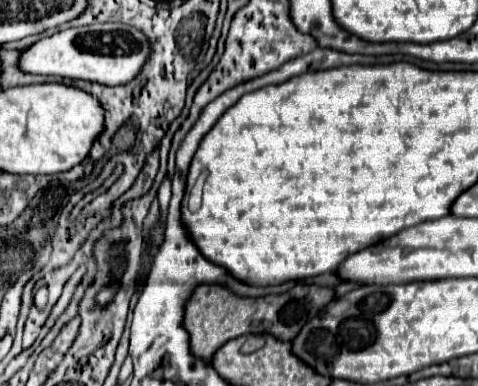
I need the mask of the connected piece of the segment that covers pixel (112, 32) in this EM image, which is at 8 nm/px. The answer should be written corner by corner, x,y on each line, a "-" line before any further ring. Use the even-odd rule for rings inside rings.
90,24
40,38
20,54
18,68
26,74
60,76
70,80
90,80
104,86
118,86
130,82
140,72
148,54
148,40
136,28
126,24

